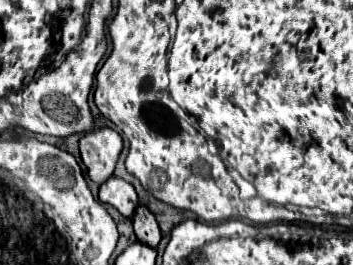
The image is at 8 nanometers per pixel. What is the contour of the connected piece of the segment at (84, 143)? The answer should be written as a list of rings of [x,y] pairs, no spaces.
[[[108,127],[90,131],[80,139],[80,153],[88,169],[88,177],[96,185],[102,185],[114,173],[114,167],[122,153],[122,137]]]

